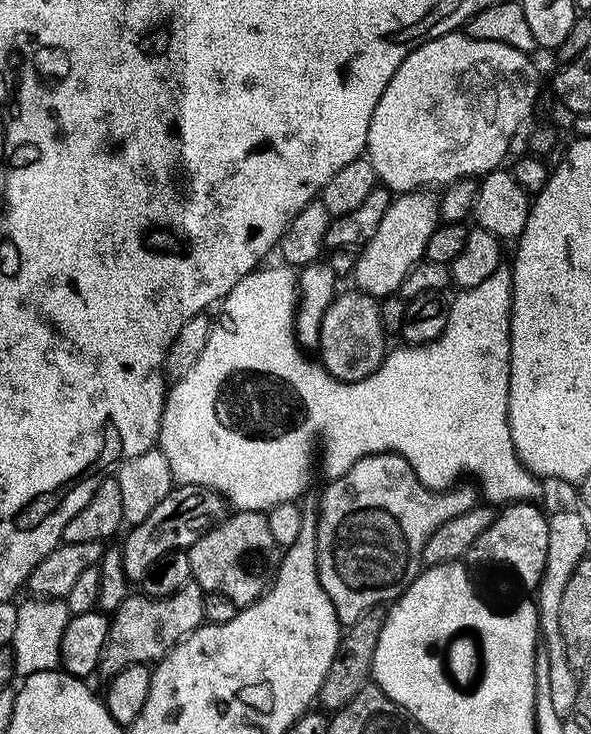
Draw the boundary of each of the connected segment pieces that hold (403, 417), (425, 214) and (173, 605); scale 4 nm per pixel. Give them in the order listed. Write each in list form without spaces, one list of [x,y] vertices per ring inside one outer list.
[[[261,266],[261,267],[259,267],[259,268],[257,268],[257,269],[256,269],[256,271],[254,271],[254,272],[251,272],[251,273],[250,273],[250,274],[246,274],[246,275],[245,275],[245,276],[243,276],[243,277],[242,277],[242,278],[241,278],[241,279],[240,279],[240,281],[239,281],[239,282],[237,282],[237,283],[236,283],[236,285],[234,285],[234,286],[233,286],[233,287],[232,287],[232,288],[231,288],[231,289],[230,289],[230,290],[229,290],[229,292],[228,292],[228,293],[227,293],[227,294],[226,294],[226,295],[225,295],[225,296],[224,296],[224,298],[223,298],[223,301],[222,301],[222,303],[221,303],[221,304],[220,304],[220,305],[219,305],[219,308],[220,308],[220,307],[221,307],[221,308],[220,308],[220,317],[218,317],[218,318],[217,318],[217,317],[215,317],[215,320],[214,320],[214,323],[213,323],[213,325],[212,325],[212,329],[211,329],[211,330],[210,330],[210,338],[209,338],[209,339],[208,339],[208,341],[207,341],[207,342],[206,342],[206,350],[202,350],[202,358],[198,358],[198,362],[194,362],[194,367],[192,367],[192,368],[191,368],[191,369],[190,369],[190,371],[188,371],[188,373],[187,373],[187,374],[186,374],[186,378],[182,378],[182,379],[181,379],[181,380],[178,380],[178,381],[175,381],[175,382],[174,382],[174,383],[173,383],[173,384],[172,384],[172,385],[171,385],[171,386],[170,386],[170,387],[169,387],[169,388],[168,388],[168,389],[167,389],[167,392],[166,392],[166,395],[165,395],[165,402],[164,402],[164,413],[163,413],[163,414],[162,414],[162,418],[161,418],[161,419],[160,419],[160,439],[159,439],[159,441],[158,441],[158,447],[159,447],[159,449],[160,449],[160,451],[161,451],[161,452],[164,452],[164,453],[165,453],[165,454],[166,454],[166,462],[170,462],[170,470],[171,470],[171,471],[172,471],[172,479],[173,479],[173,481],[175,481],[175,483],[176,483],[176,484],[177,484],[177,485],[182,485],[182,484],[197,484],[197,485],[198,485],[198,486],[206,486],[206,487],[207,487],[207,488],[212,488],[212,489],[213,489],[213,490],[215,490],[215,491],[216,491],[216,492],[218,492],[218,493],[220,493],[220,495],[221,495],[221,496],[223,496],[223,497],[224,497],[224,499],[225,499],[225,501],[227,501],[227,503],[228,503],[228,504],[229,504],[229,505],[231,505],[231,507],[232,507],[232,508],[233,508],[233,509],[236,509],[236,510],[239,510],[239,511],[241,511],[241,512],[263,512],[263,513],[267,513],[267,511],[268,511],[268,509],[269,509],[269,508],[273,508],[273,507],[274,507],[274,506],[278,506],[278,505],[279,505],[279,504],[281,504],[281,503],[282,503],[282,502],[286,502],[286,501],[287,501],[287,500],[290,500],[290,501],[293,501],[293,502],[296,502],[296,501],[299,501],[299,500],[300,500],[300,499],[301,499],[301,498],[300,498],[300,497],[299,497],[299,496],[300,496],[300,495],[302,495],[302,494],[303,494],[303,492],[304,492],[304,487],[306,487],[306,486],[307,486],[307,484],[308,484],[308,459],[310,459],[310,458],[311,458],[311,456],[312,456],[312,443],[314,443],[314,442],[315,442],[315,440],[316,440],[316,436],[321,436],[321,438],[322,438],[322,439],[324,439],[324,440],[328,440],[328,441],[326,441],[326,442],[325,442],[325,444],[324,444],[324,472],[325,472],[325,474],[326,474],[326,475],[328,475],[328,478],[335,478],[335,477],[338,477],[338,476],[344,476],[344,475],[346,475],[346,473],[348,473],[348,471],[349,471],[349,470],[350,470],[350,466],[354,466],[354,462],[358,462],[358,461],[359,461],[359,460],[361,460],[361,459],[362,459],[362,458],[366,458],[366,457],[367,457],[367,456],[373,456],[373,455],[374,455],[374,454],[378,454],[378,453],[379,453],[379,452],[397,452],[397,454],[398,454],[398,455],[399,455],[399,456],[401,456],[401,457],[402,457],[402,458],[406,458],[406,462],[407,462],[407,463],[408,463],[408,464],[409,464],[409,465],[410,465],[410,467],[411,467],[411,468],[412,468],[412,469],[413,469],[413,470],[414,470],[414,474],[415,474],[415,475],[416,475],[416,476],[417,476],[417,477],[418,477],[418,478],[419,478],[419,479],[420,479],[420,481],[421,481],[421,482],[422,482],[422,483],[423,483],[423,484],[425,484],[425,486],[427,486],[427,487],[428,487],[428,488],[435,488],[435,489],[437,489],[437,490],[448,490],[448,489],[451,489],[451,488],[452,488],[452,487],[453,487],[453,485],[455,485],[455,484],[456,484],[456,483],[457,483],[457,482],[460,482],[460,481],[463,481],[463,480],[464,480],[464,479],[465,479],[465,478],[472,478],[472,477],[468,477],[468,476],[477,476],[477,478],[478,478],[478,479],[480,479],[480,484],[481,484],[481,485],[480,485],[480,484],[479,484],[479,487],[480,487],[480,488],[481,488],[481,489],[482,489],[482,492],[483,492],[483,488],[482,488],[482,487],[484,487],[484,492],[485,492],[485,494],[486,494],[486,495],[488,495],[488,496],[489,496],[489,497],[487,497],[487,499],[488,499],[488,500],[489,500],[489,501],[491,501],[491,503],[492,503],[492,504],[493,504],[493,505],[496,505],[496,506],[507,506],[507,505],[510,505],[510,504],[527,504],[527,503],[529,503],[529,502],[540,502],[540,501],[541,501],[541,500],[542,500],[542,498],[543,498],[543,486],[542,486],[542,484],[541,484],[541,481],[540,481],[540,480],[539,480],[539,479],[537,479],[537,477],[535,477],[535,476],[533,476],[533,475],[532,475],[532,473],[531,473],[531,472],[529,472],[529,471],[528,471],[528,469],[527,469],[527,468],[525,468],[525,466],[524,466],[524,463],[523,463],[523,462],[522,462],[522,461],[520,461],[520,459],[519,459],[519,458],[518,458],[518,454],[517,454],[517,453],[516,453],[516,451],[515,451],[515,450],[514,450],[514,438],[513,438],[513,437],[512,437],[512,435],[511,435],[511,434],[510,434],[510,426],[509,426],[509,425],[508,425],[508,387],[509,387],[509,386],[510,386],[510,334],[509,334],[509,326],[508,326],[508,318],[509,318],[509,316],[510,316],[510,315],[511,315],[511,312],[512,312],[512,270],[511,270],[511,267],[508,267],[508,266],[502,266],[502,267],[500,267],[500,268],[499,268],[499,269],[498,269],[498,270],[494,270],[494,274],[490,274],[490,278],[485,278],[485,279],[484,279],[484,281],[483,281],[483,282],[481,282],[481,283],[480,283],[480,285],[479,285],[479,286],[474,286],[474,287],[473,287],[473,288],[469,288],[469,289],[467,289],[467,290],[460,290],[460,291],[457,291],[457,292],[456,292],[456,293],[455,293],[455,294],[456,294],[456,295],[457,295],[457,296],[456,296],[456,297],[454,297],[454,298],[453,298],[453,300],[450,300],[450,303],[449,303],[449,304],[448,304],[448,317],[447,317],[447,318],[446,318],[446,330],[442,330],[442,334],[441,334],[441,335],[440,335],[440,337],[439,337],[439,338],[437,338],[437,340],[435,340],[435,341],[434,341],[434,342],[430,342],[430,343],[429,343],[429,344],[425,344],[425,345],[423,345],[423,346],[399,346],[399,347],[400,347],[400,348],[396,348],[396,349],[394,349],[394,347],[393,347],[393,348],[392,348],[392,349],[391,349],[391,351],[389,351],[389,352],[388,352],[388,353],[387,353],[387,355],[386,355],[386,356],[385,356],[385,357],[384,357],[384,361],[382,361],[382,363],[381,363],[381,365],[380,365],[380,366],[378,366],[378,368],[377,368],[377,369],[376,369],[376,370],[374,370],[374,372],[373,372],[373,373],[372,373],[372,374],[370,374],[370,375],[369,375],[369,376],[368,376],[368,377],[366,377],[366,378],[362,378],[362,380],[361,380],[361,381],[354,381],[354,382],[352,382],[352,383],[348,383],[348,382],[346,382],[346,381],[340,381],[340,380],[336,380],[336,379],[335,379],[335,378],[334,378],[334,377],[332,377],[332,376],[331,376],[331,374],[329,374],[329,373],[328,373],[328,372],[327,372],[327,370],[326,370],[326,369],[325,369],[325,368],[323,368],[323,367],[321,367],[321,365],[320,365],[320,364],[319,364],[319,363],[316,363],[316,362],[314,362],[314,364],[311,364],[311,362],[310,362],[310,361],[308,361],[308,360],[307,360],[307,358],[306,358],[306,357],[304,357],[304,356],[303,356],[303,354],[304,354],[304,355],[305,355],[305,353],[304,353],[304,352],[303,352],[303,351],[302,351],[302,348],[301,348],[301,345],[299,345],[299,344],[297,344],[297,342],[296,342],[296,329],[295,329],[295,327],[296,327],[296,302],[297,302],[297,299],[298,299],[298,276],[297,276],[297,273],[296,273],[296,272],[295,272],[295,271],[293,271],[293,269],[292,269],[292,268],[291,268],[291,267],[288,267],[288,266],[279,266],[279,267],[280,267],[280,268],[267,268],[267,266]]]
[[[428,190],[399,193],[382,217],[374,238],[359,249],[356,266],[351,279],[356,280],[355,287],[368,296],[383,298],[399,293],[406,274],[415,264],[425,259],[427,243],[441,223],[439,216],[440,201]]]
[[[190,582],[182,586],[182,590],[157,600],[143,594],[129,594],[126,602],[122,602],[122,606],[118,606],[118,610],[110,616],[106,664],[112,670],[119,670],[130,664],[151,665],[163,660],[175,644],[179,644],[184,637],[205,623],[205,595],[195,582]]]

